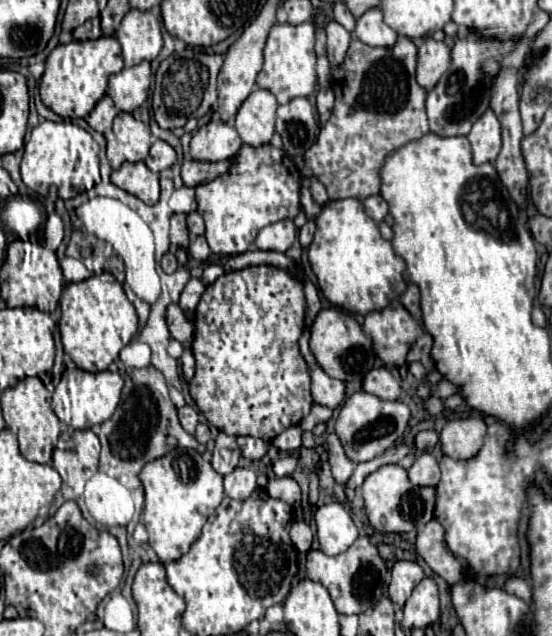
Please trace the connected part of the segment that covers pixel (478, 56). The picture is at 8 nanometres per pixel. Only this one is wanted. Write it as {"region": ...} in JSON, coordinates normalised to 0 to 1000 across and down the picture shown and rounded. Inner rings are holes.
{"region":[[[850,53],[824,66],[821,97],[813,110],[799,119],[792,135],[774,148],[774,182],[777,204],[799,214],[842,214],[850,211],[857,192],[886,170],[889,157],[889,126],[904,116],[908,94],[933,79],[933,66],[879,63],[861,53]]]}

